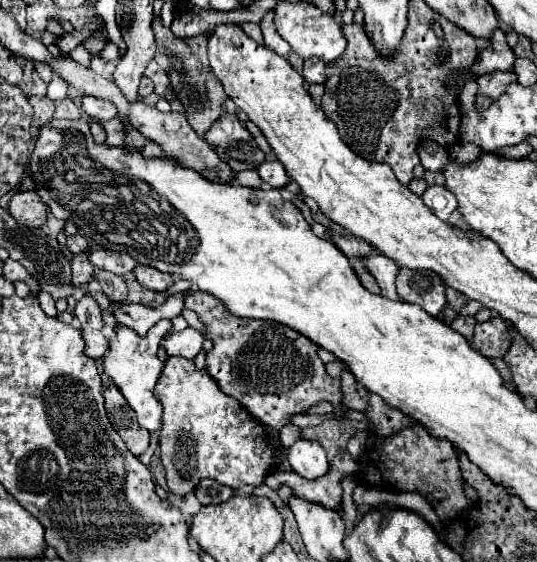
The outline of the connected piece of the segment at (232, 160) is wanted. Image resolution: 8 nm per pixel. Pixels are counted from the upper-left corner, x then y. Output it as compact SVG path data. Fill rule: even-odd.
M223 113L205 133L205 141L233 171L257 169L265 161L265 153L235 113Z

